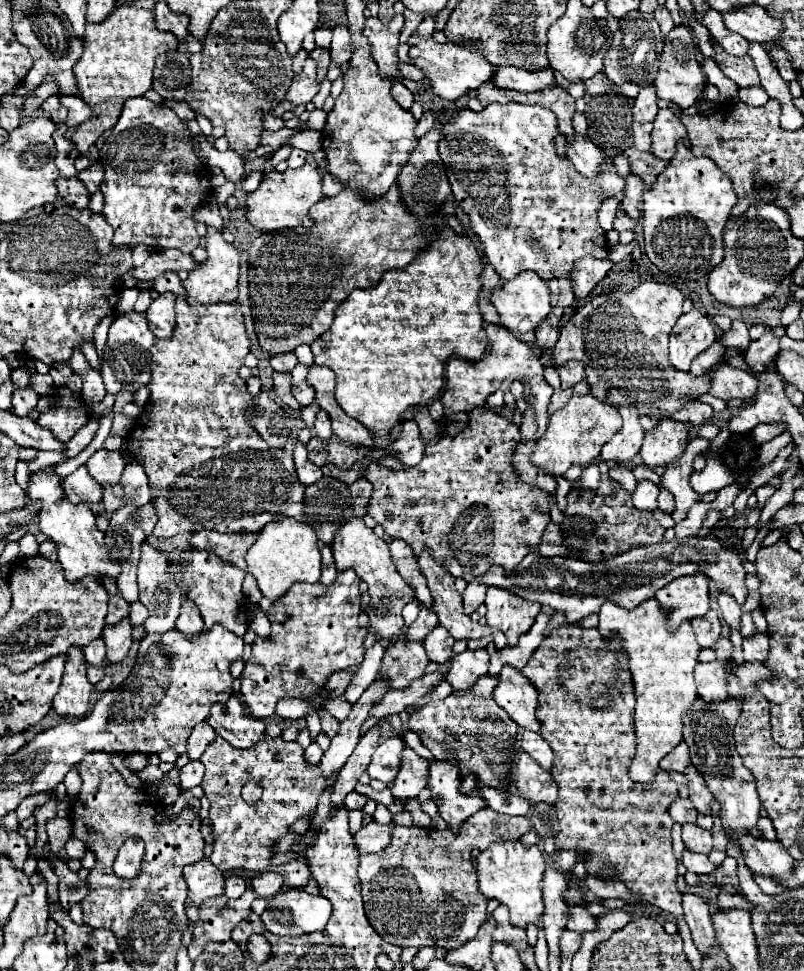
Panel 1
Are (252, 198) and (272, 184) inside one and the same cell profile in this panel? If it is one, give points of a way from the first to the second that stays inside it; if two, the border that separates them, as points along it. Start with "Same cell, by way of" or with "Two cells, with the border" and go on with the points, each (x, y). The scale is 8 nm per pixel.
Same cell, by way of (263, 188)

